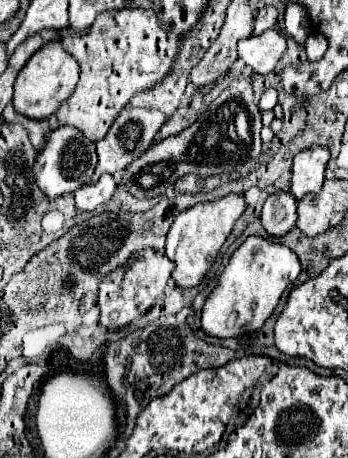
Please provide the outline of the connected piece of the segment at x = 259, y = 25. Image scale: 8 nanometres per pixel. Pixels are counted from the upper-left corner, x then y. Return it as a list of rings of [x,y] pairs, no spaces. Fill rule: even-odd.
[[[264,6],[264,8],[260,8],[258,14],[256,14],[256,20],[254,20],[254,32],[252,32],[252,34],[262,34],[264,30],[274,28],[276,20],[278,20],[278,12],[276,12],[276,8],[272,8],[272,6]]]

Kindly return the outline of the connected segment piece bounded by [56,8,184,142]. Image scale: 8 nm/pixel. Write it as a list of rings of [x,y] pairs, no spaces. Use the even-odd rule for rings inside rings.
[[[126,8],[118,12],[104,12],[96,18],[88,34],[68,36],[62,46],[80,64],[80,80],[74,94],[60,106],[56,118],[60,124],[78,128],[88,140],[102,140],[118,118],[118,112],[126,108],[132,96],[142,94],[170,74],[174,58],[178,58],[184,38],[166,32],[158,24],[154,12],[142,8]]]

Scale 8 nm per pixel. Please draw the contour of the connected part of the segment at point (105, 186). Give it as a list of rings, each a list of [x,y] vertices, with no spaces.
[[[110,174],[102,176],[94,186],[82,186],[82,188],[78,188],[78,192],[74,192],[76,208],[78,210],[96,210],[98,206],[110,202],[114,192],[116,192],[114,178]]]

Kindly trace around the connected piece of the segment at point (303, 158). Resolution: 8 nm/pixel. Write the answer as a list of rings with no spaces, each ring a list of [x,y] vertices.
[[[310,148],[296,154],[290,180],[290,192],[296,196],[296,200],[302,200],[306,194],[318,194],[322,190],[328,160],[328,148]]]

